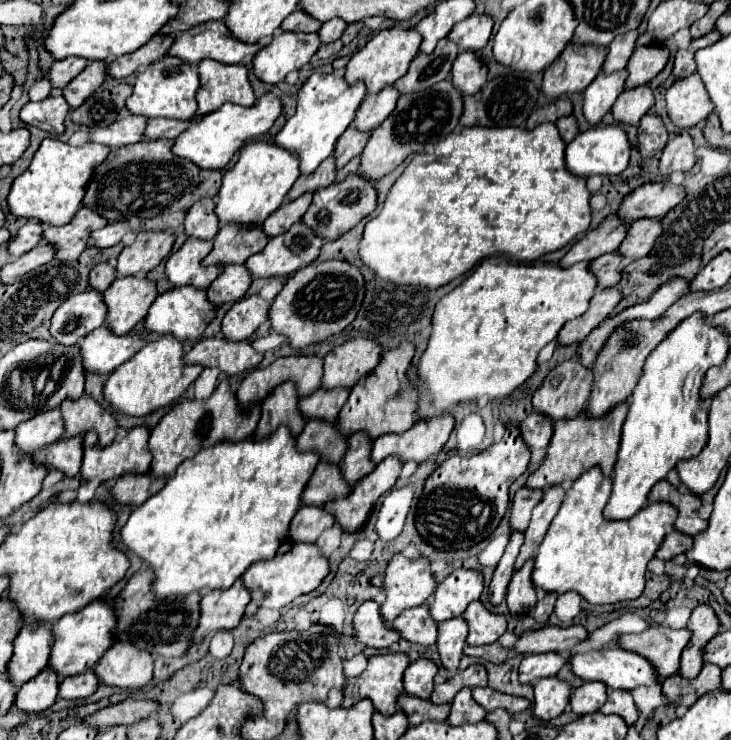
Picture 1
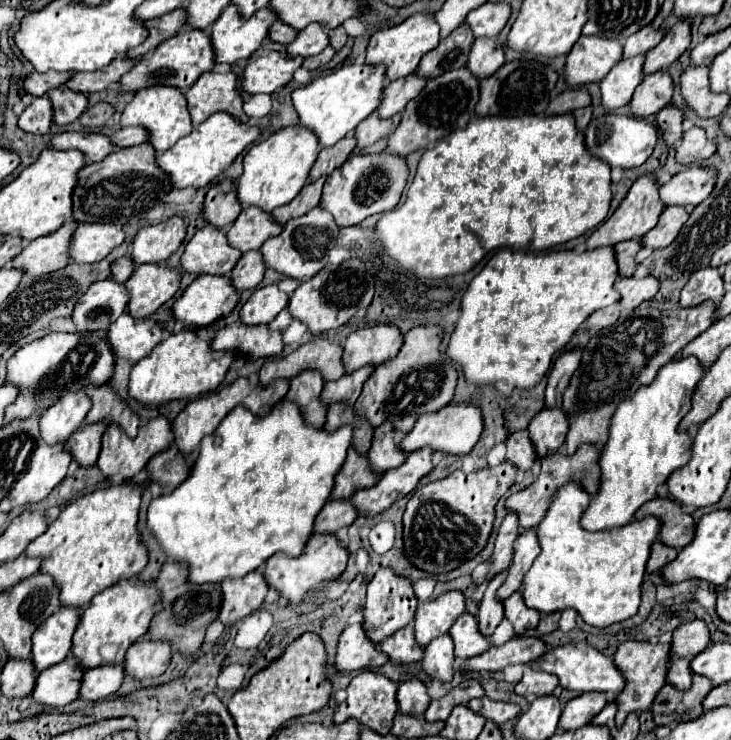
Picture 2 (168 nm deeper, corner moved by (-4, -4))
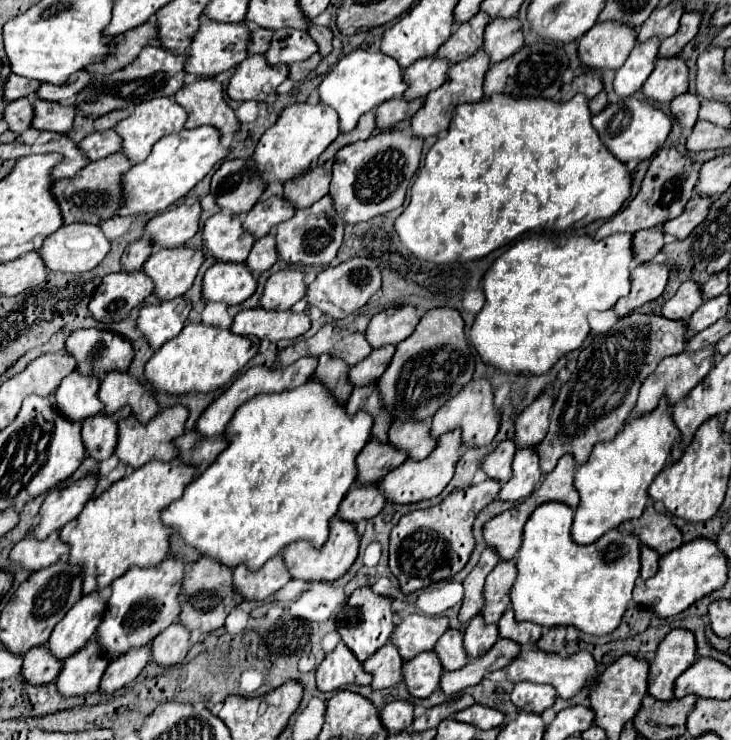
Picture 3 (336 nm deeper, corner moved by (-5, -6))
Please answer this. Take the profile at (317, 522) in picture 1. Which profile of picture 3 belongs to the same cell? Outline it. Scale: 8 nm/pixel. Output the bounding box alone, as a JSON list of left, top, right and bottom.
[337,485,385,523]

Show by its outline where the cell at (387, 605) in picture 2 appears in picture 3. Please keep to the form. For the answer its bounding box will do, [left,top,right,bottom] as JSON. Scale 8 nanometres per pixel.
[337,587,395,661]

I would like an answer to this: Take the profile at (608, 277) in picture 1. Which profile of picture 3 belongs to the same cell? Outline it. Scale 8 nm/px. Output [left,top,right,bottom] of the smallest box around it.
[633,227,663,263]

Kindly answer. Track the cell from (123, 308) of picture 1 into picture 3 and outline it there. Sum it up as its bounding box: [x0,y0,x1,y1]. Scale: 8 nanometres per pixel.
[143,247,203,301]

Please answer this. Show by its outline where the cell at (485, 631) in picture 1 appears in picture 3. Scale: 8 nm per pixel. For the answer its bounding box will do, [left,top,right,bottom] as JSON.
[435,629,467,671]

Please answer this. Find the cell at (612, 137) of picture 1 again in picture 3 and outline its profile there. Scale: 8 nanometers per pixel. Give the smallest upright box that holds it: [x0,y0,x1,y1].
[591,97,671,161]

